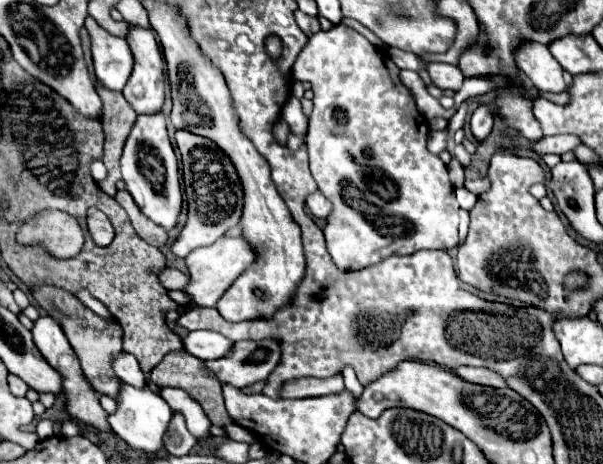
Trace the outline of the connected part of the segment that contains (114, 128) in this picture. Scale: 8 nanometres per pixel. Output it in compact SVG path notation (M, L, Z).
M81 28L81 44L83 44L83 52L85 52L85 60L87 60L87 68L89 68L89 74L91 74L91 80L93 80L93 86L103 102L103 112L101 112L101 124L103 124L103 130L105 130L105 148L103 148L103 160L107 169L107 177L105 180L99 181L98 186L100 189L111 197L115 197L117 192L116 183L121 179L120 159L121 150L123 150L123 144L125 144L125 138L129 136L129 130L133 128L133 122L137 120L137 114L135 110L131 108L131 104L123 98L121 92L115 92L115 90L109 90L105 86L101 86L93 74L93 62L91 62L91 54L89 54L89 34L85 28Z

